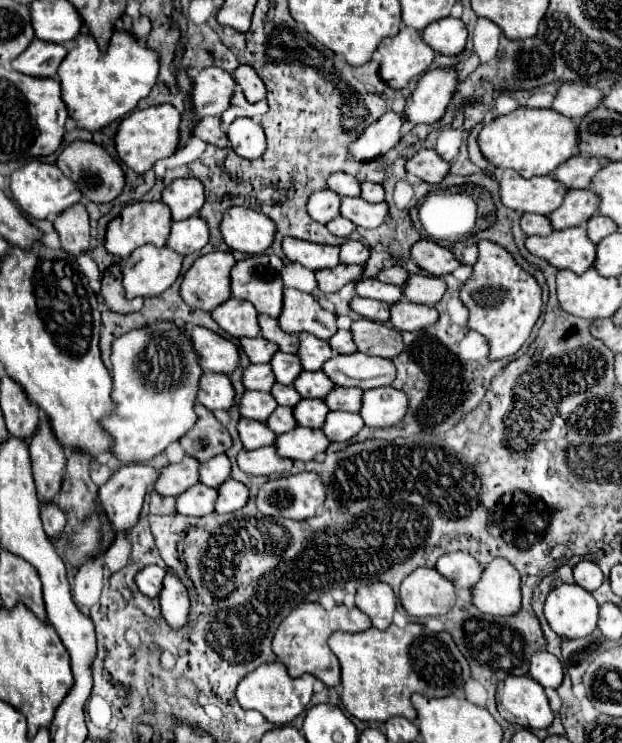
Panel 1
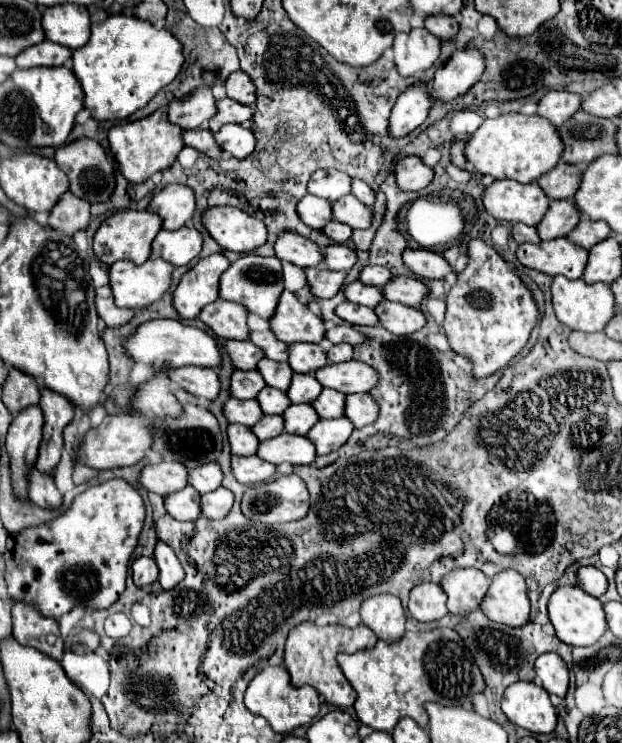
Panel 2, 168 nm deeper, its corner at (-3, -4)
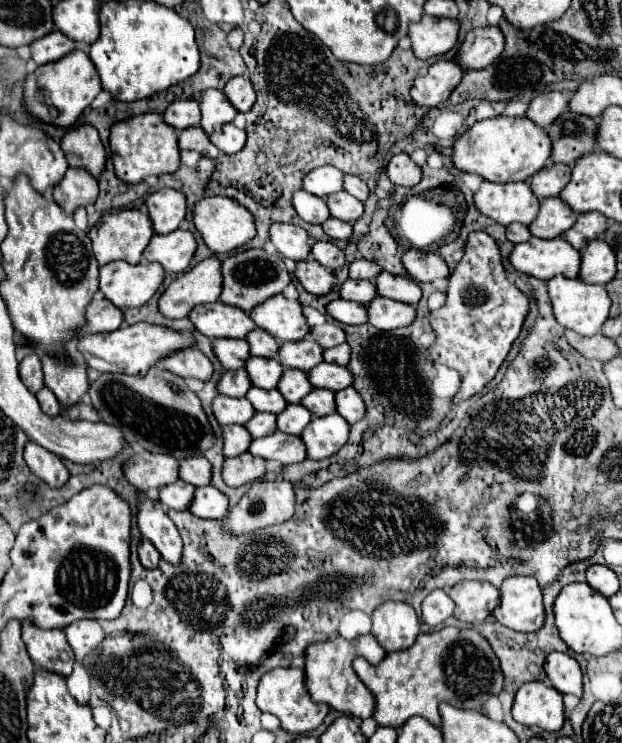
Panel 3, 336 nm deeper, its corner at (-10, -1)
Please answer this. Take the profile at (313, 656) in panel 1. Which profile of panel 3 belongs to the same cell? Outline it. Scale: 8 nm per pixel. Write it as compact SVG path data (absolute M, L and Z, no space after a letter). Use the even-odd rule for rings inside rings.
M360 635L354 641L348 641L344 637L338 637L334 641L322 641L322 643L312 643L306 649L306 687L312 695L314 703L326 703L332 709L358 717L358 719L368 719L374 715L376 703L372 693L366 689L366 685L358 679L352 661L356 657L366 657L370 665L378 665L384 657L386 651L378 645L374 635Z

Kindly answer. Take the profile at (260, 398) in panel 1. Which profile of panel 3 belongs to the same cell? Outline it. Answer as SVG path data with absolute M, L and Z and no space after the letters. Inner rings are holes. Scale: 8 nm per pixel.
M216 395L212 401L212 413L216 417L216 421L220 425L230 425L230 423L240 423L244 425L246 421L250 421L250 417L256 413L254 407L250 405L250 401L242 399L234 399L234 397L222 397Z

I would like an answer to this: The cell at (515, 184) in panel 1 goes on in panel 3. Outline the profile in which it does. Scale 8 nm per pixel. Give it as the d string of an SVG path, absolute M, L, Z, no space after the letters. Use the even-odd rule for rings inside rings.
M482 181L474 193L474 205L484 215L500 225L522 223L530 225L538 215L540 199L530 193L528 183L490 183Z

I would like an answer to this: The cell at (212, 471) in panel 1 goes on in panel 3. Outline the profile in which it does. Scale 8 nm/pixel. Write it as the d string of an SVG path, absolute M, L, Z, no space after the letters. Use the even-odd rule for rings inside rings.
M188 457L178 463L178 477L194 487L210 483L210 463L204 457Z

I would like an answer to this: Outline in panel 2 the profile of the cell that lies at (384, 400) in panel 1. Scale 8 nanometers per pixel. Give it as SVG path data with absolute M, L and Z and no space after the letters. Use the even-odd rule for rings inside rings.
M347 396L347 418L355 424L355 428L369 426L377 420L379 408L373 396Z

